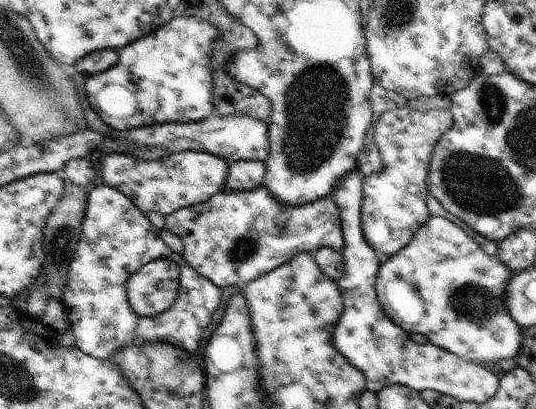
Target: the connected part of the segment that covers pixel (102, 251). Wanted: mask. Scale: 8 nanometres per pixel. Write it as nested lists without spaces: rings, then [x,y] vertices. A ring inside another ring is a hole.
[[[104,184],[99,185],[94,188],[89,194],[86,202],[86,207],[84,210],[83,220],[81,222],[81,236],[79,236],[79,240],[77,242],[77,246],[75,248],[75,252],[73,252],[73,258],[71,260],[71,264],[69,265],[69,270],[67,270],[67,282],[65,282],[65,292],[63,292],[61,302],[64,304],[64,309],[66,314],[69,316],[69,321],[71,325],[71,331],[75,337],[75,347],[77,347],[81,352],[88,354],[89,356],[98,358],[98,359],[111,359],[113,358],[113,354],[117,354],[121,348],[125,348],[127,344],[131,344],[133,340],[137,340],[137,342],[145,342],[145,344],[149,344],[149,342],[167,342],[167,344],[171,344],[171,346],[177,346],[177,348],[183,348],[185,352],[189,352],[189,354],[195,354],[197,350],[199,350],[199,346],[201,346],[201,338],[203,338],[203,332],[208,328],[211,322],[211,316],[213,316],[213,312],[217,310],[217,306],[221,304],[221,293],[222,288],[215,286],[211,280],[207,280],[207,278],[203,278],[199,272],[193,270],[186,259],[183,258],[183,255],[174,252],[164,241],[161,239],[160,230],[151,224],[151,221],[142,210],[139,210],[138,206],[135,206],[133,202],[131,202],[130,198],[127,196],[123,196],[121,192],[117,192],[115,188],[111,188],[110,186],[105,186]],[[157,259],[169,259],[175,261],[179,268],[180,272],[180,285],[179,292],[177,293],[177,300],[175,300],[175,304],[171,306],[171,308],[165,310],[159,314],[159,316],[145,317],[141,318],[141,316],[137,316],[133,310],[131,310],[131,305],[129,304],[128,292],[127,292],[127,281],[131,278],[132,274],[135,274],[140,268],[143,268],[146,264],[149,264],[151,261]]]

